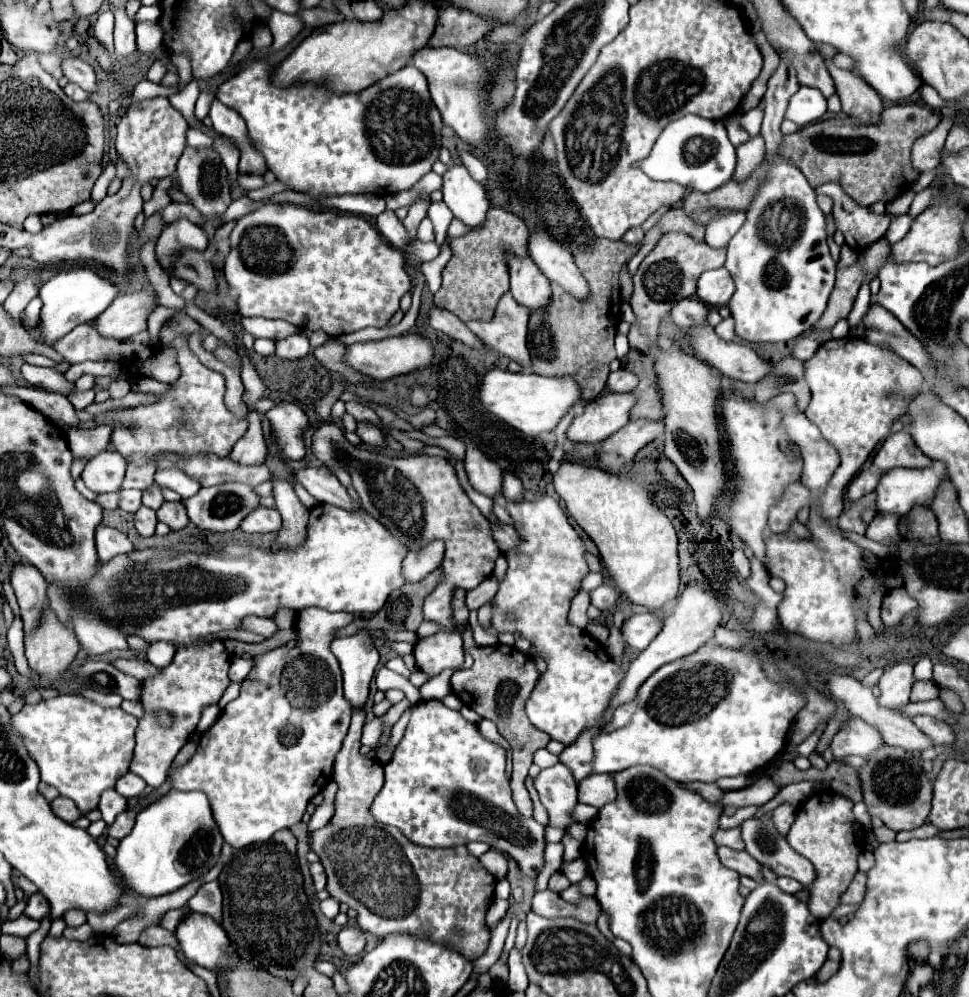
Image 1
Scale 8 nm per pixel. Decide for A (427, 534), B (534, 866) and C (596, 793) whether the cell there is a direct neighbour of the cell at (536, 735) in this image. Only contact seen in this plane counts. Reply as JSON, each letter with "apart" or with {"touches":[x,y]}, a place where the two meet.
{"A":{"touches":[462,639]},"B":{"touches":[515,804]},"C":"apart"}

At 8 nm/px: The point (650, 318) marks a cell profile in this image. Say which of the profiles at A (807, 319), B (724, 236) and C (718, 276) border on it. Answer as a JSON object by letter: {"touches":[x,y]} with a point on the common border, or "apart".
{"A":{"touches":[726,256]},"B":{"touches":[713,246]},"C":{"touches":[702,273]}}

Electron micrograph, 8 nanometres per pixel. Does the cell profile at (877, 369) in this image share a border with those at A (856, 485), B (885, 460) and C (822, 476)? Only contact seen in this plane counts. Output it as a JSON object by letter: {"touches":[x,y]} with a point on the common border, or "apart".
{"A":{"touches":[850,481]},"B":{"touches":[878,445]},"C":{"touches":[833,447]}}

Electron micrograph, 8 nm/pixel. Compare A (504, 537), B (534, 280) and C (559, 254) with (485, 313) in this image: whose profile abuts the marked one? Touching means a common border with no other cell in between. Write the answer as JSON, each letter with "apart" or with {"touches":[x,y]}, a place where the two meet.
{"A":"apart","B":{"touches":[508,267]},"C":{"touches":[527,243]}}

